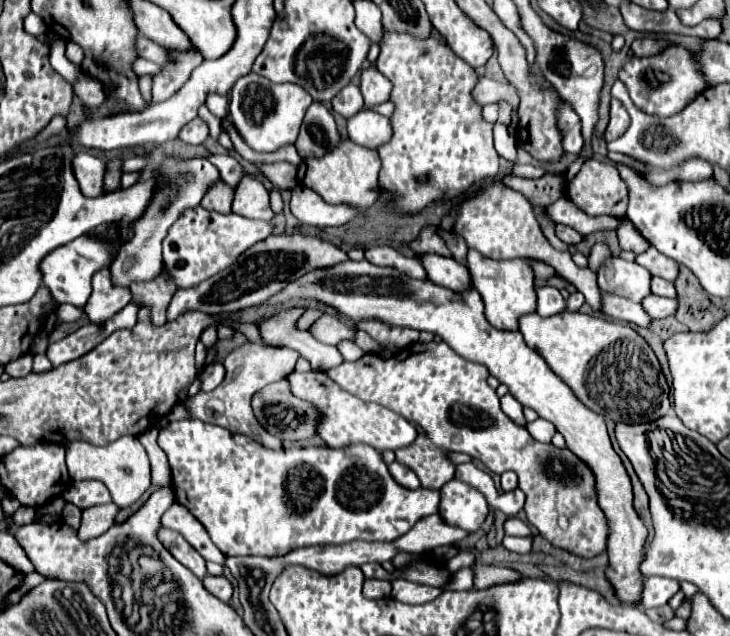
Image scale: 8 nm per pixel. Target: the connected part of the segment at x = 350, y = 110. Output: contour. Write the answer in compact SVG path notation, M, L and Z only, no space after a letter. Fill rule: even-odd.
M347 84L337 96L335 100L331 100L333 110L337 114L341 114L343 118L351 118L353 114L363 110L363 96L359 92L359 88L355 84Z

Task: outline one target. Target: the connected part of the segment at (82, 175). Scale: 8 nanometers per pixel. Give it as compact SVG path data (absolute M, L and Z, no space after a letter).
M77 150L71 160L71 168L73 168L73 174L85 196L101 196L103 194L103 172L105 172L103 160L91 156L85 150Z

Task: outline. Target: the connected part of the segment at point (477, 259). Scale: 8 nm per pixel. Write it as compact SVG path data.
M469 250L465 258L465 266L473 278L475 290L481 294L485 302L485 318L491 326L499 330L517 330L517 320L523 314L535 312L537 296L535 296L535 282L533 270L529 260L515 258L515 260L491 260L485 258L481 252Z

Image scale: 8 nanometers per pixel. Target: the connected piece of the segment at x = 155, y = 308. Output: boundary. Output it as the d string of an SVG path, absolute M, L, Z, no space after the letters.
M161 268L161 272L149 282L131 284L133 302L139 302L141 306L151 306L151 320L155 326L161 326L167 322L167 306L175 294L175 290L177 290L177 286L167 276L165 268Z

